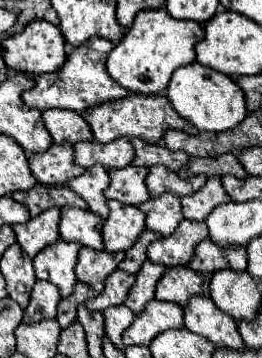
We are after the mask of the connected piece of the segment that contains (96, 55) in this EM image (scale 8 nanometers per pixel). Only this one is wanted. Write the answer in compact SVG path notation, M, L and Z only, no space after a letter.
M91 38L91 40L87 40L87 44L73 48L71 54L67 56L65 64L57 72L39 74L35 78L35 86L31 90L23 92L23 96L21 96L23 102L41 112L47 108L67 108L67 110L83 112L85 108L91 108L95 104L103 104L103 102L127 96L127 90L123 86L119 86L105 70L105 62L107 62L107 56L113 50L113 46L115 44L105 38Z

